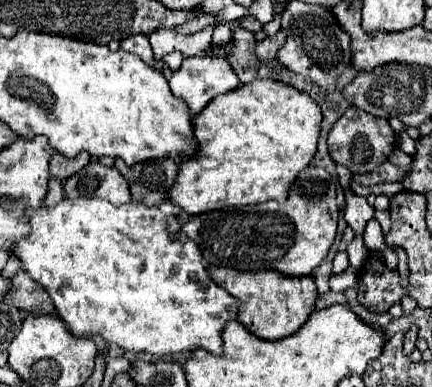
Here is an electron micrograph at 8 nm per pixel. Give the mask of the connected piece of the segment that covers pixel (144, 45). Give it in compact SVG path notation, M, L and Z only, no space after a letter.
M137 34L135 38L121 40L121 48L125 52L131 52L131 54L139 56L147 66L153 66L155 68L155 58L153 58L153 52L151 52L149 38L143 38L143 34Z

